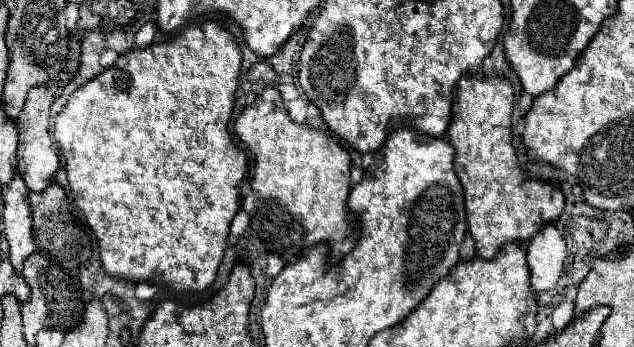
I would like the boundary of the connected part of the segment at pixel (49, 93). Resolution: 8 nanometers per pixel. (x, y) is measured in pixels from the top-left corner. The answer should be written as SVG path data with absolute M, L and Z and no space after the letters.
M69 35L69 49L73 51L73 57L67 59L67 67L61 73L61 79L55 79L53 83L49 83L47 87L35 87L29 91L27 103L17 119L17 129L19 129L19 147L17 147L17 171L21 173L23 181L27 183L27 187L31 191L45 191L51 183L53 183L53 175L59 169L59 151L57 145L53 143L51 135L49 135L49 107L55 99L55 91L61 89L65 83L69 83L69 79L73 77L73 73L77 71L77 63L79 63L79 43L81 43L81 35Z

